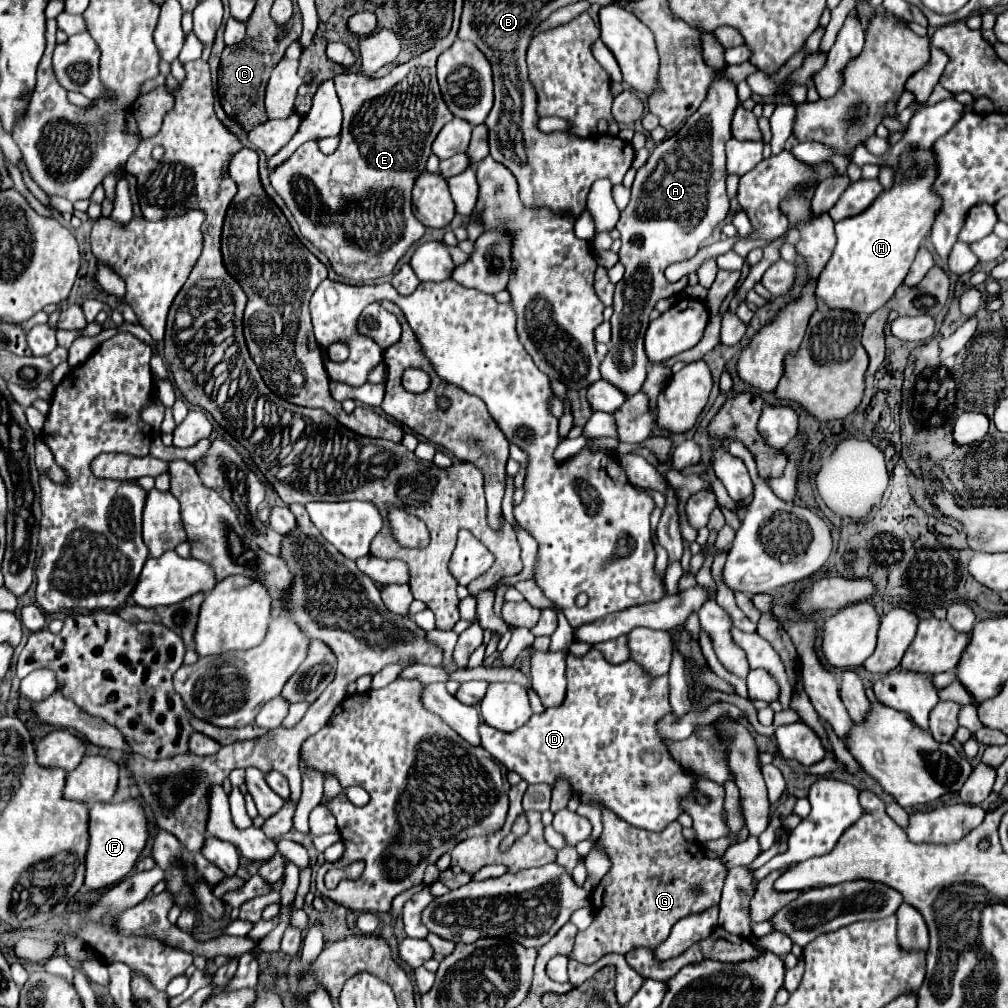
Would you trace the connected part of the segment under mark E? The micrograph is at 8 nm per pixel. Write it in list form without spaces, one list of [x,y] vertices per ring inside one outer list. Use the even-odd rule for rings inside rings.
[[[461,8],[453,14],[453,28],[447,38],[437,40],[437,44],[419,54],[417,58],[393,68],[391,74],[383,78],[373,78],[373,68],[367,66],[369,60],[369,46],[365,46],[363,38],[359,38],[359,52],[363,62],[363,74],[343,72],[335,76],[335,88],[343,106],[343,130],[341,130],[341,144],[335,154],[325,156],[317,146],[303,144],[297,152],[271,174],[271,186],[275,192],[285,200],[287,208],[291,210],[293,218],[299,224],[301,234],[319,248],[331,262],[331,268],[345,278],[351,280],[377,280],[389,276],[397,262],[405,256],[413,242],[417,242],[425,234],[425,226],[413,216],[411,206],[411,190],[421,172],[425,172],[427,158],[431,154],[431,144],[445,122],[453,120],[453,114],[445,106],[437,78],[435,78],[435,62],[441,52],[445,52],[457,38]],[[369,196],[369,236],[349,236],[343,226],[343,216],[351,212],[351,206],[357,206],[363,198]]]

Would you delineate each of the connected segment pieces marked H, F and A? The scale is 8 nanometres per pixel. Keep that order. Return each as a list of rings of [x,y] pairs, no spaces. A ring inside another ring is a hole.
[[[917,150],[903,156],[895,172],[895,186],[885,190],[865,212],[835,224],[837,244],[819,276],[815,296],[829,308],[849,310],[857,316],[869,316],[879,310],[905,280],[915,252],[933,226],[941,206],[941,200],[931,190],[935,178],[937,168],[931,150]]]
[[[137,800],[121,804],[91,804],[89,806],[89,848],[85,856],[85,886],[99,890],[117,884],[135,866],[149,838],[145,810]]]
[[[701,32],[701,42],[703,42],[703,56],[705,64],[709,64],[715,70],[715,80],[709,86],[709,92],[699,106],[699,110],[683,124],[679,132],[675,132],[671,138],[661,142],[649,156],[649,160],[643,164],[643,168],[637,170],[635,182],[631,186],[631,202],[629,206],[621,212],[621,218],[617,222],[617,230],[621,234],[621,250],[619,250],[619,262],[625,266],[625,276],[621,282],[615,286],[615,296],[613,296],[613,316],[611,316],[611,346],[601,362],[601,376],[621,388],[627,396],[635,394],[641,390],[645,376],[647,376],[647,356],[643,348],[643,338],[645,330],[649,326],[649,314],[653,310],[653,304],[661,298],[669,298],[673,294],[679,294],[687,282],[687,276],[681,282],[669,284],[663,276],[663,270],[671,262],[679,260],[689,260],[697,254],[699,244],[711,236],[713,228],[721,224],[727,218],[729,212],[729,198],[725,192],[725,178],[727,178],[727,168],[725,168],[725,142],[731,138],[731,118],[735,108],[739,106],[737,98],[737,86],[723,76],[723,70],[727,66],[723,52],[725,48],[721,42],[713,36],[713,32]]]

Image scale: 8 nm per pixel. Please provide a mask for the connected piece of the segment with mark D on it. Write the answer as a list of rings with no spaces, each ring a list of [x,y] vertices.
[[[589,648],[589,652],[581,658],[571,652],[567,654],[567,694],[563,704],[547,708],[543,714],[533,714],[523,728],[511,734],[499,732],[487,724],[479,726],[479,734],[483,748],[507,770],[515,770],[529,784],[543,782],[553,788],[557,778],[565,778],[573,796],[579,796],[581,804],[599,804],[631,826],[661,832],[667,824],[677,820],[679,814],[683,814],[681,796],[693,794],[693,776],[697,776],[695,770],[673,760],[669,748],[663,744],[663,736],[657,732],[657,722],[671,712],[667,676],[649,678],[639,664],[633,664],[633,660],[609,664],[599,650]]]

